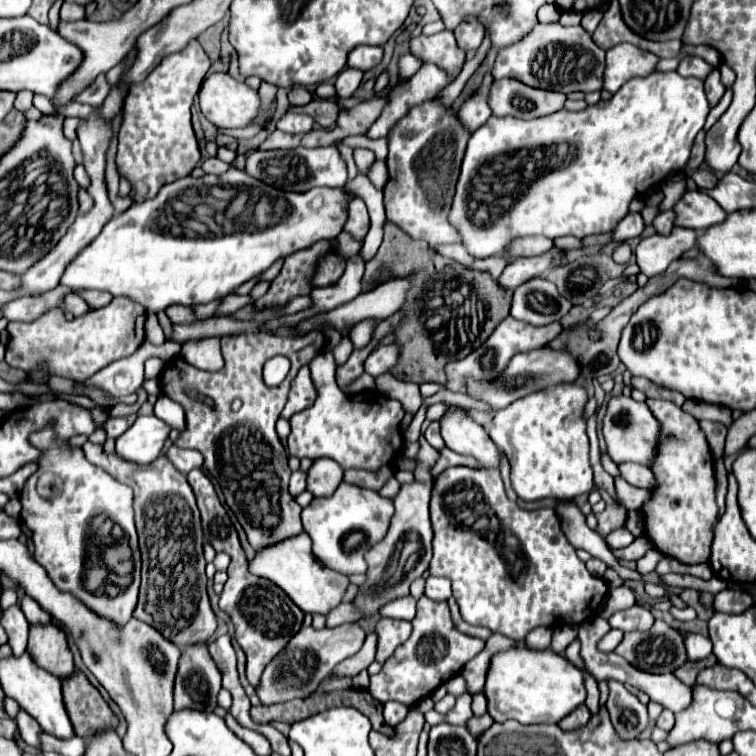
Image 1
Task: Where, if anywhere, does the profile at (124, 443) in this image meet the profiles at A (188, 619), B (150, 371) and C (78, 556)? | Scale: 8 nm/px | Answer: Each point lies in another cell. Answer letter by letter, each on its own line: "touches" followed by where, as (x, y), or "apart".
A: touches (134, 461)
B: apart
C: apart

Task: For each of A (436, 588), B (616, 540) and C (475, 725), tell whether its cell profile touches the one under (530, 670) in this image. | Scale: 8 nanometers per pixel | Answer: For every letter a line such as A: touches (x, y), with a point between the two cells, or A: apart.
A: apart
B: apart
C: touches (491, 717)

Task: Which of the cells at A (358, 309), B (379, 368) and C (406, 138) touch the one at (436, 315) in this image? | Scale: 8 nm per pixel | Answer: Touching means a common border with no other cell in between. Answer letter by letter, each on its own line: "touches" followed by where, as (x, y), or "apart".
A: touches (405, 294)
B: touches (399, 353)
C: touches (404, 231)

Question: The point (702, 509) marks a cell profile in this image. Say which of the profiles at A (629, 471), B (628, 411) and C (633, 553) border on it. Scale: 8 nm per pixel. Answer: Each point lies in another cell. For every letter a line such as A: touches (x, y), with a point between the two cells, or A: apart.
A: touches (653, 477)
B: touches (658, 433)
C: touches (647, 540)

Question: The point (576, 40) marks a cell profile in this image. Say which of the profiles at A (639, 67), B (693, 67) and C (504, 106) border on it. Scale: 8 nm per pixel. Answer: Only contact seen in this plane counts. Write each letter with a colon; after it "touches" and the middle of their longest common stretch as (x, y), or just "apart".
A: touches (604, 69)
B: apart
C: touches (531, 85)

